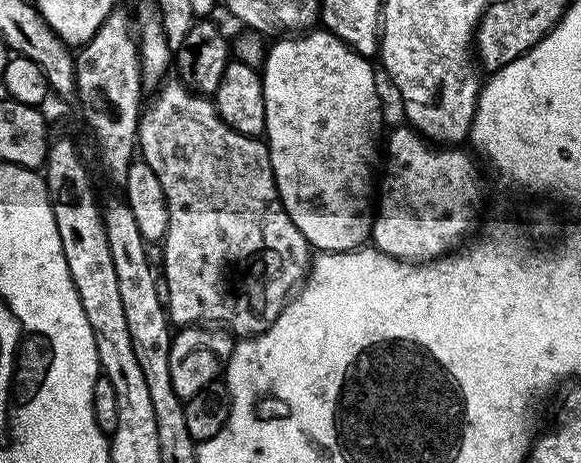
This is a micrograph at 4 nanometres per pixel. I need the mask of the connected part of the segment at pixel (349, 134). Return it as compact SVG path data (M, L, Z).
M315 28L310 32L300 33L298 36L283 36L272 42L275 43L269 46L261 63L263 95L265 96L265 120L267 121L265 141L268 150L271 152L271 167L275 173L279 199L283 202L283 211L291 217L291 226L299 230L301 236L305 236L305 240L311 243L316 251L336 254L342 250L360 249L371 236L373 203L377 198L377 163L381 158L379 125L384 125L385 122L379 97L375 91L376 67L368 59L362 58L358 52L349 49L337 36L328 34L326 29L323 28Z

